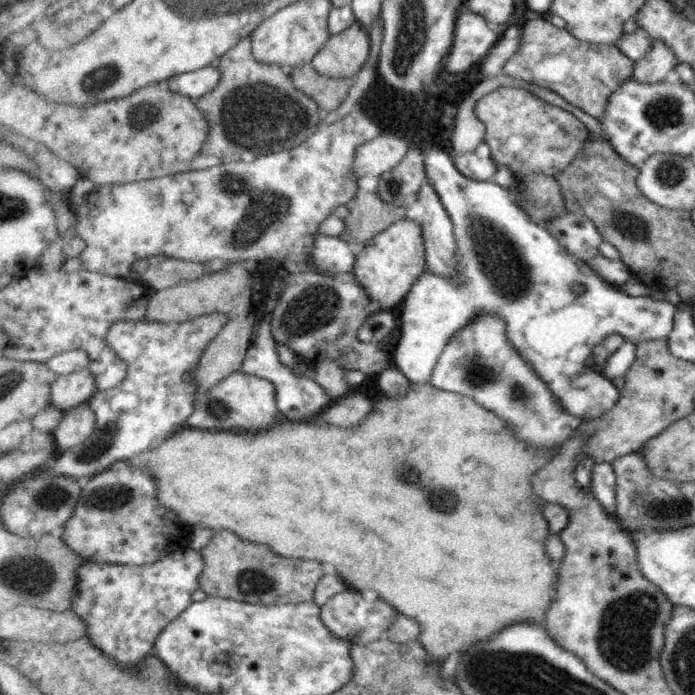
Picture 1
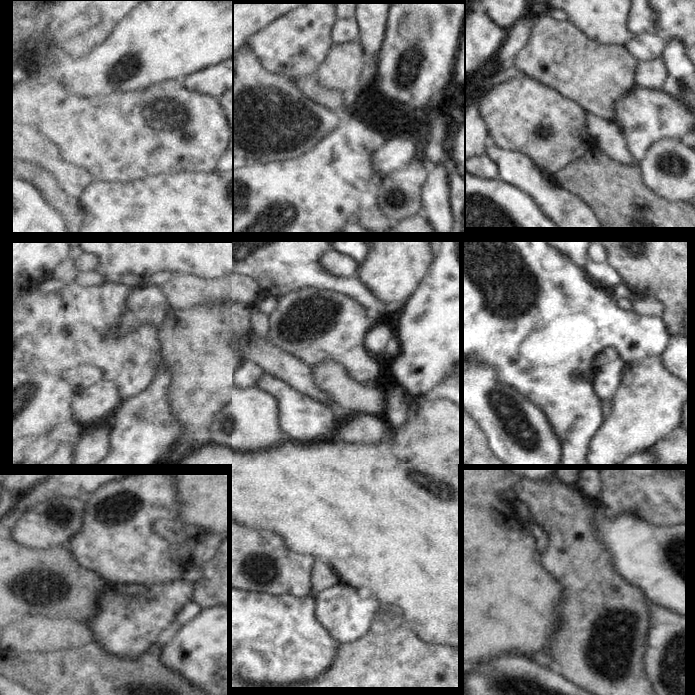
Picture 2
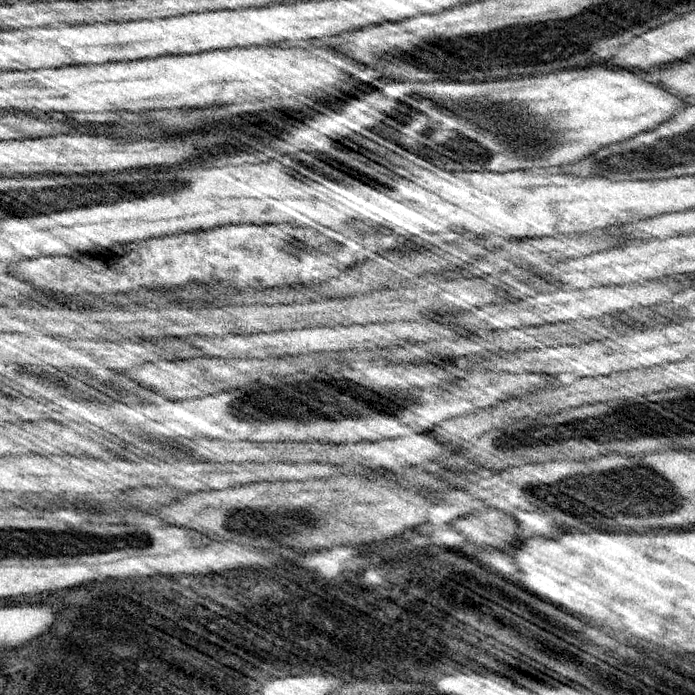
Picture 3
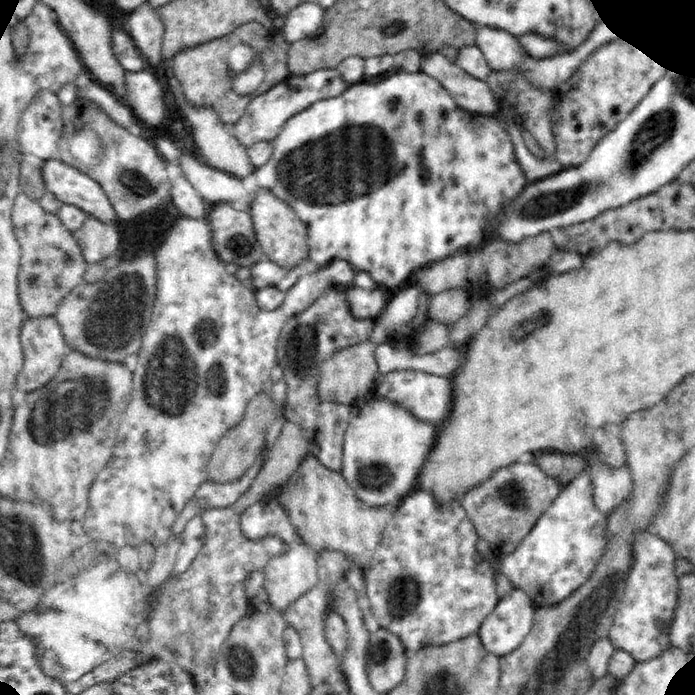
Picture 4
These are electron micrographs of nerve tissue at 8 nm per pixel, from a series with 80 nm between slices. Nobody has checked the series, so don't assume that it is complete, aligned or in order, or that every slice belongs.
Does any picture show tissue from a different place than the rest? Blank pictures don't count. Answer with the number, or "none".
3

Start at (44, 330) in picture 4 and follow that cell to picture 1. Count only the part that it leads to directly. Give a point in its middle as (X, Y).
(194, 85)

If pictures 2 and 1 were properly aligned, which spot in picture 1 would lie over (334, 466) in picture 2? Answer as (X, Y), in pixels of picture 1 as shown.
(339, 475)

